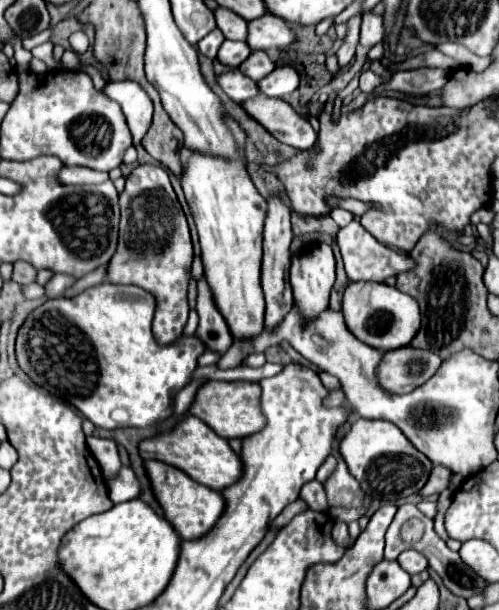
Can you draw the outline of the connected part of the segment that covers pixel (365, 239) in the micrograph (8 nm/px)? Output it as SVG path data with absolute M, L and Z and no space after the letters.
M352 222L338 232L338 246L350 280L382 283L386 278L396 276L400 270L408 270L408 266L412 266L408 256L400 256L382 246L370 232L362 228L360 222Z

